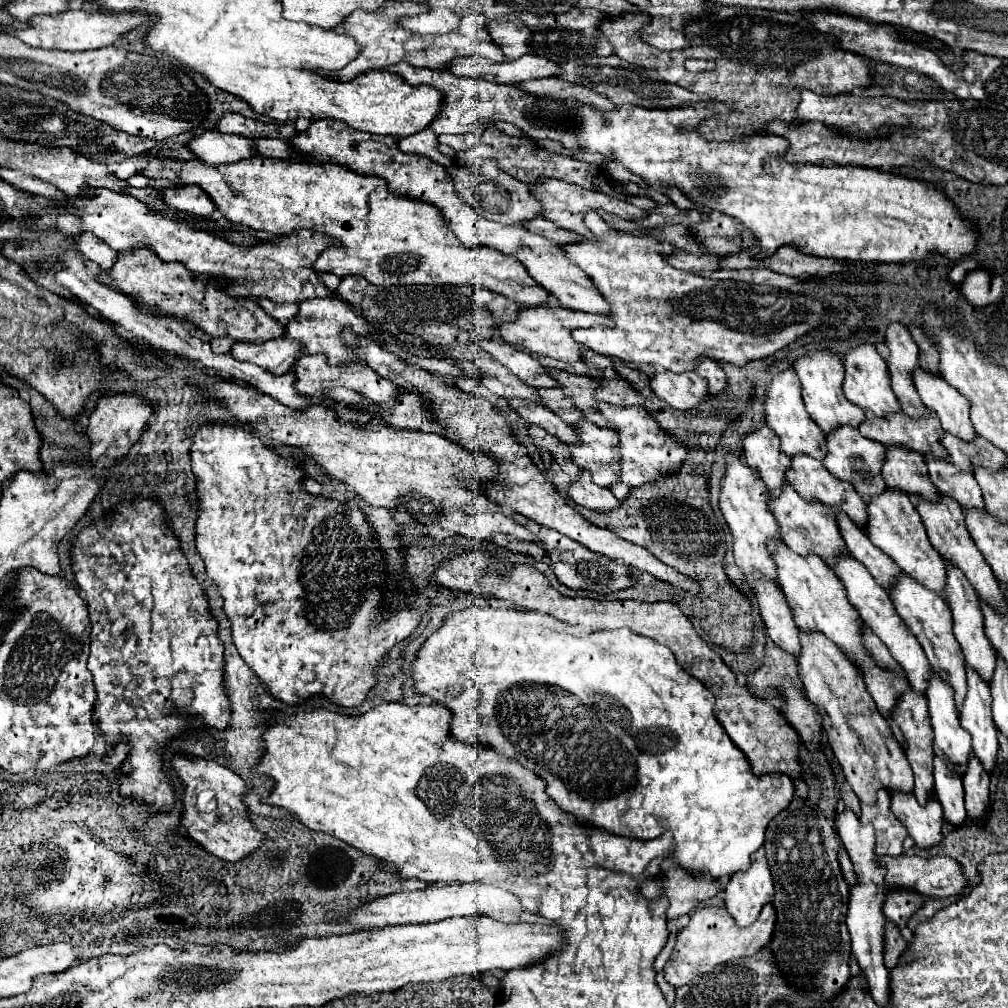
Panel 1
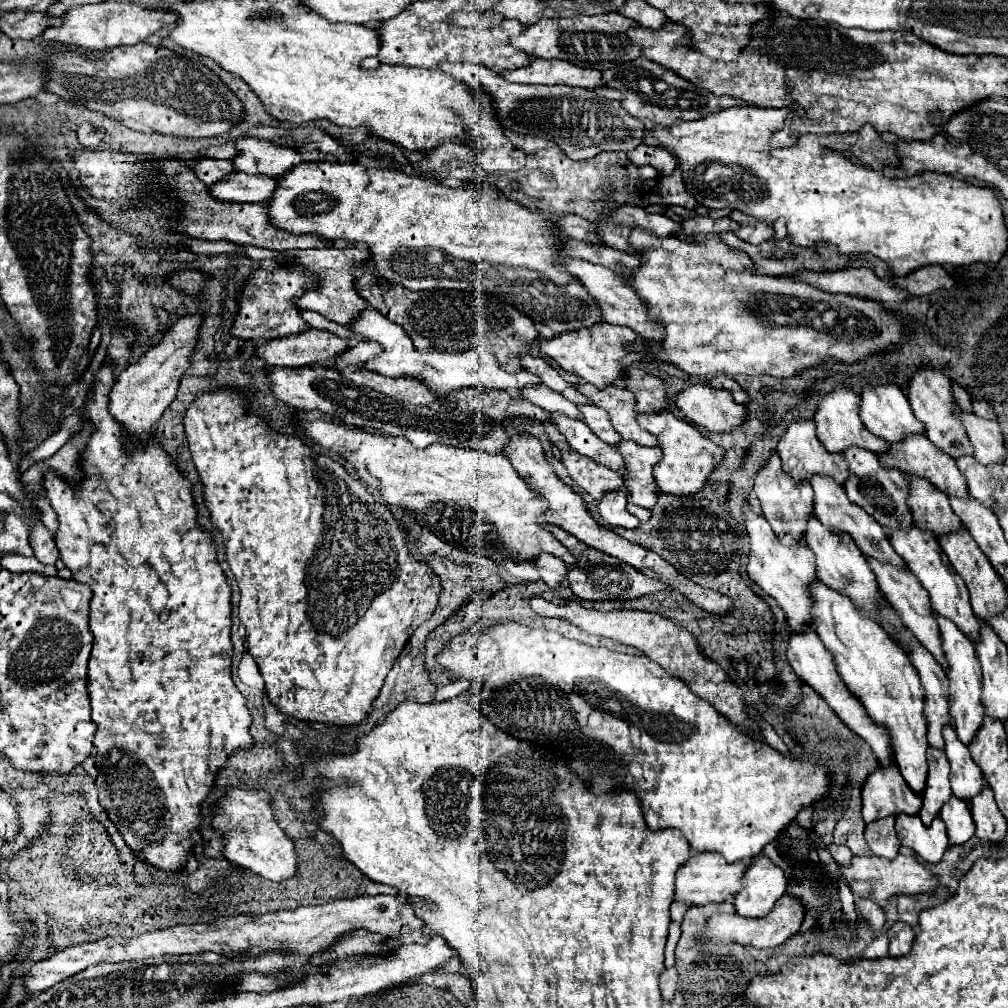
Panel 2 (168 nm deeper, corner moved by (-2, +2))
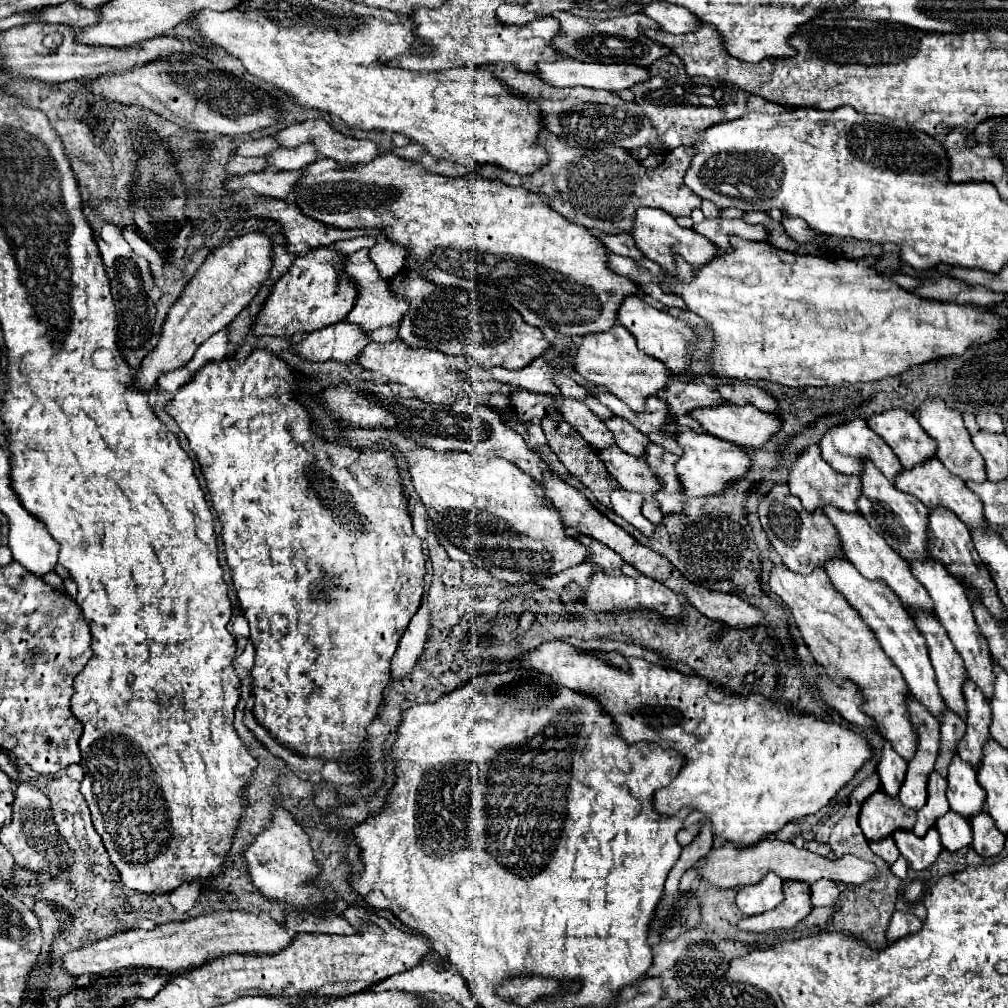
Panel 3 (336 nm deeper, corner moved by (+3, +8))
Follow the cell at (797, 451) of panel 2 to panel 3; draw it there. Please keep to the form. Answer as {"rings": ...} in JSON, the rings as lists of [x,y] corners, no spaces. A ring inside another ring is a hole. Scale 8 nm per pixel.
{"rings":[[[811,446],[801,456],[795,458],[795,462],[791,466],[789,488],[791,488],[791,494],[803,502],[803,508],[807,512],[817,512],[817,510],[823,510],[825,506],[835,506],[837,510],[843,510],[843,512],[859,512],[857,500],[863,494],[861,492],[861,478],[859,476],[857,478],[843,476],[843,474],[835,472],[833,468],[829,468],[829,464],[821,458],[819,446]]]}

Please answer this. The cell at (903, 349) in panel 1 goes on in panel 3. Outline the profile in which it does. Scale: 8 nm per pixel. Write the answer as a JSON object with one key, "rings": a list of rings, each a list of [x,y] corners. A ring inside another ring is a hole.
{"rings":[[[925,400],[921,404],[921,412],[919,412],[919,424],[921,428],[937,442],[937,458],[945,464],[945,468],[959,476],[963,482],[983,482],[987,480],[987,474],[985,474],[985,464],[983,464],[983,458],[979,456],[979,452],[975,450],[975,446],[971,444],[971,434],[967,432],[967,428],[963,426],[963,418],[953,412],[951,408],[947,408],[941,400]]]}

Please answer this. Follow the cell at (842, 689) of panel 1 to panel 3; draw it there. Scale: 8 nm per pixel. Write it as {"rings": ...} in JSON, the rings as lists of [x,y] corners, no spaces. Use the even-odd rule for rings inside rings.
{"rings":[[[883,790],[869,796],[859,814],[859,826],[867,840],[883,840],[895,830],[913,830],[915,812],[903,808],[899,800],[885,796]]]}

